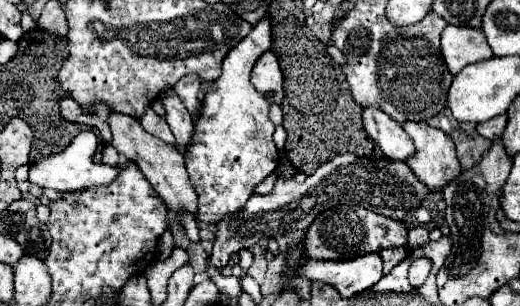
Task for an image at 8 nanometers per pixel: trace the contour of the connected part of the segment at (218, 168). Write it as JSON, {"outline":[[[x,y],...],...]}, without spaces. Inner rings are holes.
{"outline":[[[263,16],[253,30],[223,58],[223,74],[203,98],[193,140],[185,152],[185,166],[199,196],[197,220],[215,224],[229,212],[245,206],[253,188],[279,166],[279,150],[273,144],[273,122],[267,118],[269,104],[253,88],[249,74],[257,58],[271,48],[269,16]]]}

